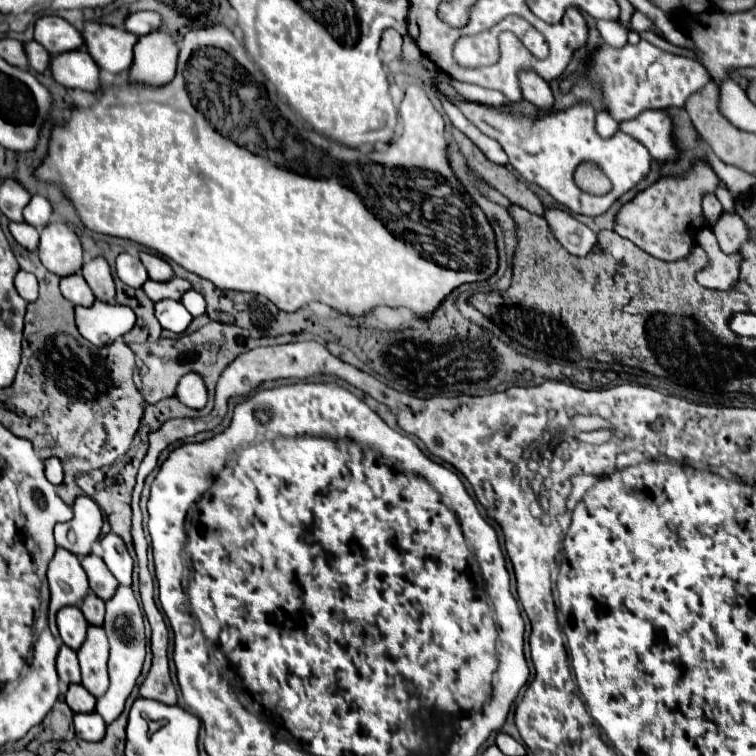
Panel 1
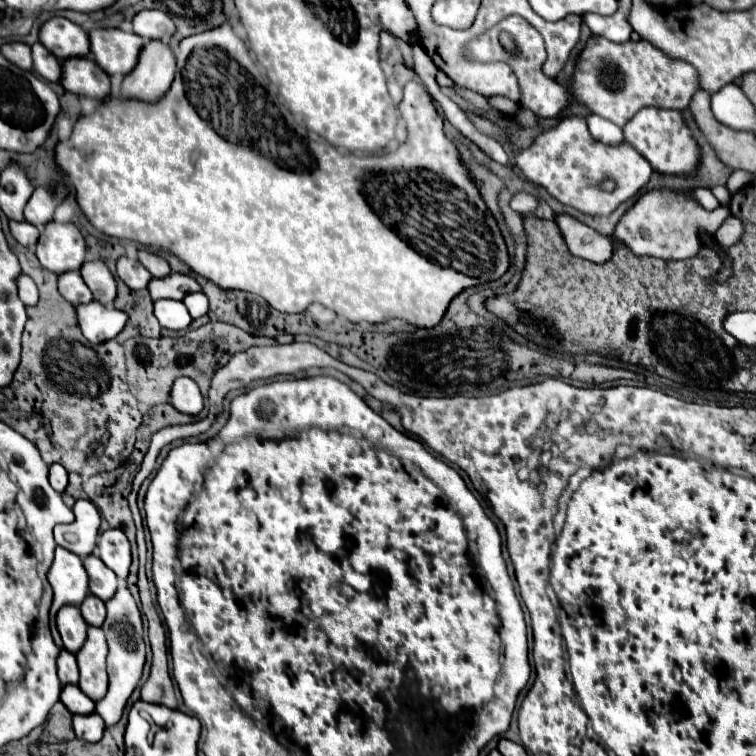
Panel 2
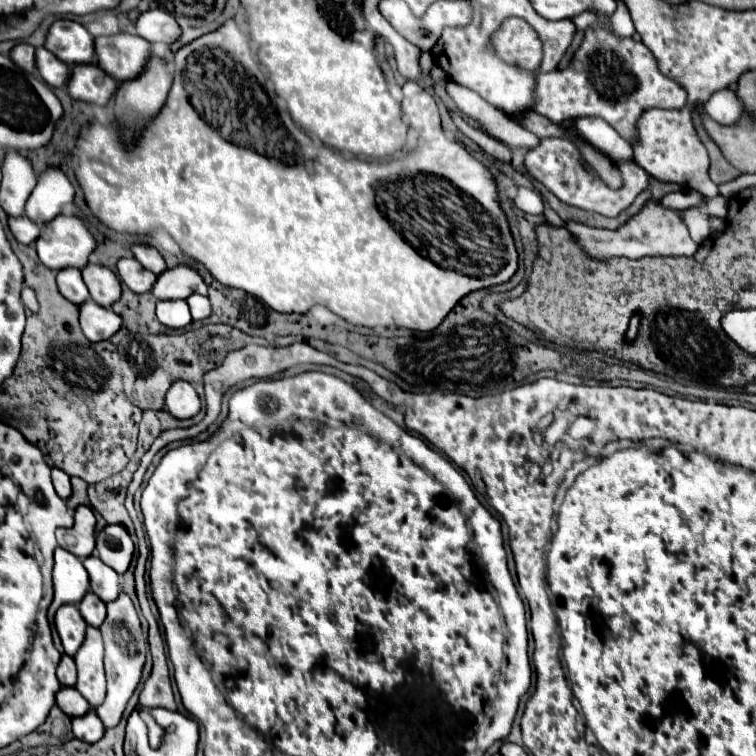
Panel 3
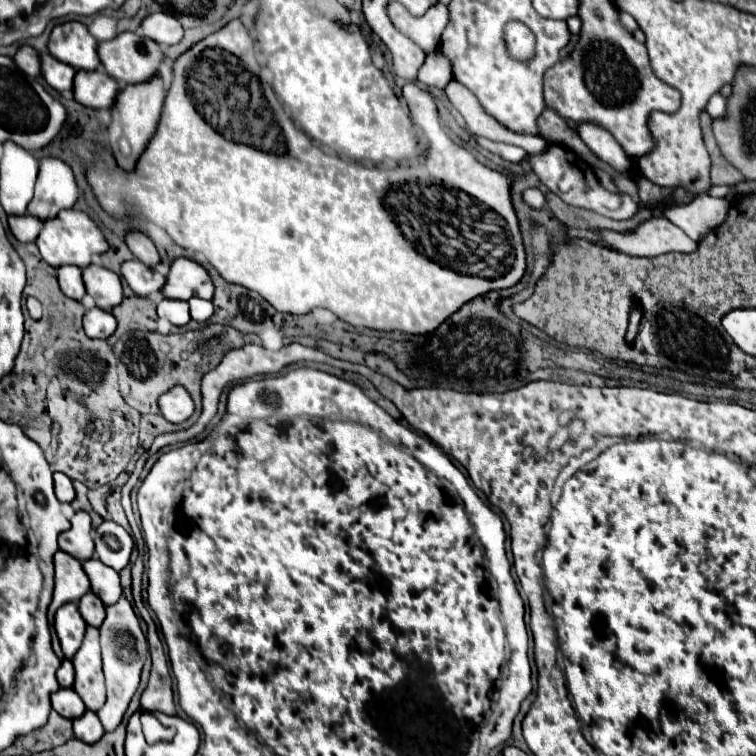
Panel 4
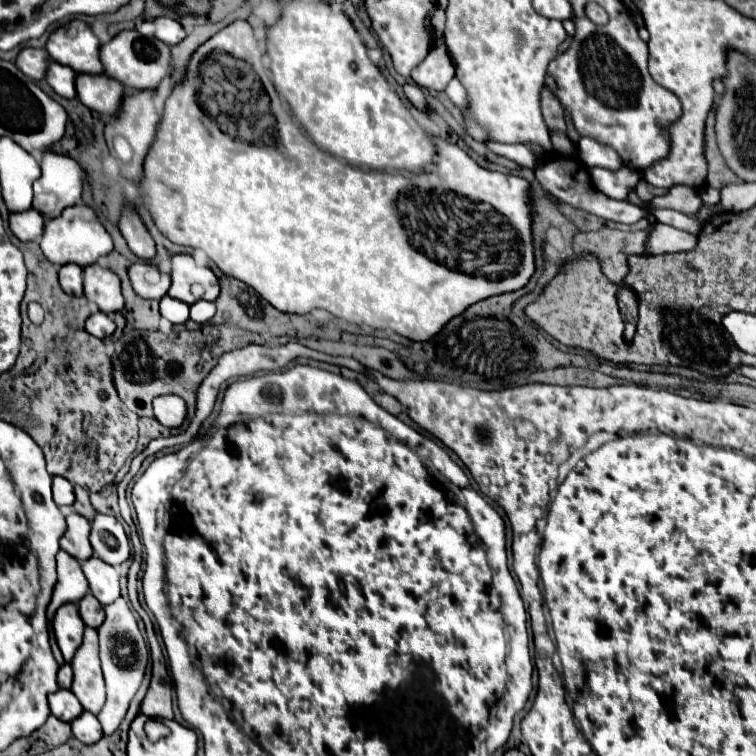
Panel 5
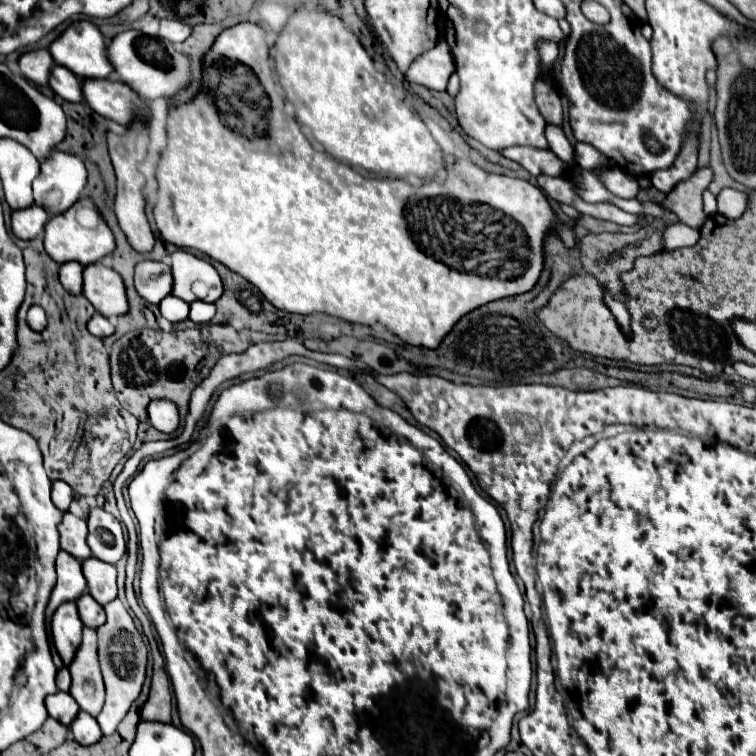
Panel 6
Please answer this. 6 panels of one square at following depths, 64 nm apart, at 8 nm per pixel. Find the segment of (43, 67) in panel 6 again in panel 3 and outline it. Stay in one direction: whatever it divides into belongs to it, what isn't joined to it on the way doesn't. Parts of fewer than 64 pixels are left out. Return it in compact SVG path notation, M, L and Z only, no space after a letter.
M16 44L10 54L14 64L18 64L20 68L24 68L24 72L36 72L36 64L34 64L34 46L30 44Z

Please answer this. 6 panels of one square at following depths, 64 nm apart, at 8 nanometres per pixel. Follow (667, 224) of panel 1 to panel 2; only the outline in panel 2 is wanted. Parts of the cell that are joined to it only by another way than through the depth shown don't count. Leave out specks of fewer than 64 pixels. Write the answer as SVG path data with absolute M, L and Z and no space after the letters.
M656 188L640 196L620 218L616 224L614 236L632 248L638 256L652 256L652 258L662 258L662 260L686 260L696 256L700 250L700 240L696 246L698 230L706 230L714 234L718 244L722 248L734 246L742 234L744 226L736 216L730 216L730 210L718 208L716 212L706 212L698 200L690 196L688 190L674 190L674 188Z

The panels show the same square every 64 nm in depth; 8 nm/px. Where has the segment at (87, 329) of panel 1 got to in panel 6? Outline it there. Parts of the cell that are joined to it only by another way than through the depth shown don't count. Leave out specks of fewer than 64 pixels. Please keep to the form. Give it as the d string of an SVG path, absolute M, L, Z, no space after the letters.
M94 314L90 320L88 320L88 332L98 336L98 338L106 338L110 334L114 334L114 326L108 318L104 318L102 314Z

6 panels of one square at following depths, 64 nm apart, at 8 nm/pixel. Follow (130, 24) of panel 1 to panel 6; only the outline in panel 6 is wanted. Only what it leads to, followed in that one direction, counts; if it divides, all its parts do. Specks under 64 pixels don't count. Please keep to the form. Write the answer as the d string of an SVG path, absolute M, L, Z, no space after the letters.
M160 20L160 30L158 30L158 36L160 38L166 38L170 42L184 42L188 36L190 36L190 26L186 26L184 22L180 20Z

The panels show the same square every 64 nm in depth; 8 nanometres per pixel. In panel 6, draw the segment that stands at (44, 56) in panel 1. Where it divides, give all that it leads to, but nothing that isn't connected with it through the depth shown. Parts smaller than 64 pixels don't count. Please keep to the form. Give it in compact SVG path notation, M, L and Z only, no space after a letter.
M54 66L50 72L50 88L64 100L68 102L82 102L82 88L80 88L80 78L76 78L68 68L64 66Z

